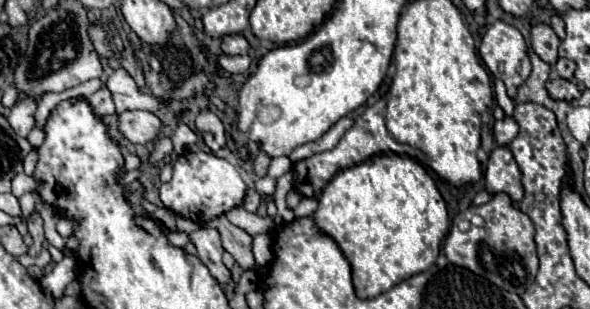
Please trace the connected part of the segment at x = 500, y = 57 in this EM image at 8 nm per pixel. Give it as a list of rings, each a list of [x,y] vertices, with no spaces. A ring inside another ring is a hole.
[[[496,21],[492,23],[490,27],[486,27],[484,35],[482,35],[482,43],[480,43],[480,57],[482,61],[486,63],[486,67],[490,69],[490,73],[498,79],[504,81],[506,89],[508,89],[508,95],[514,99],[516,97],[516,91],[518,87],[528,79],[530,71],[532,71],[532,65],[530,65],[530,57],[526,53],[526,41],[522,37],[522,33],[504,23],[504,21]]]

